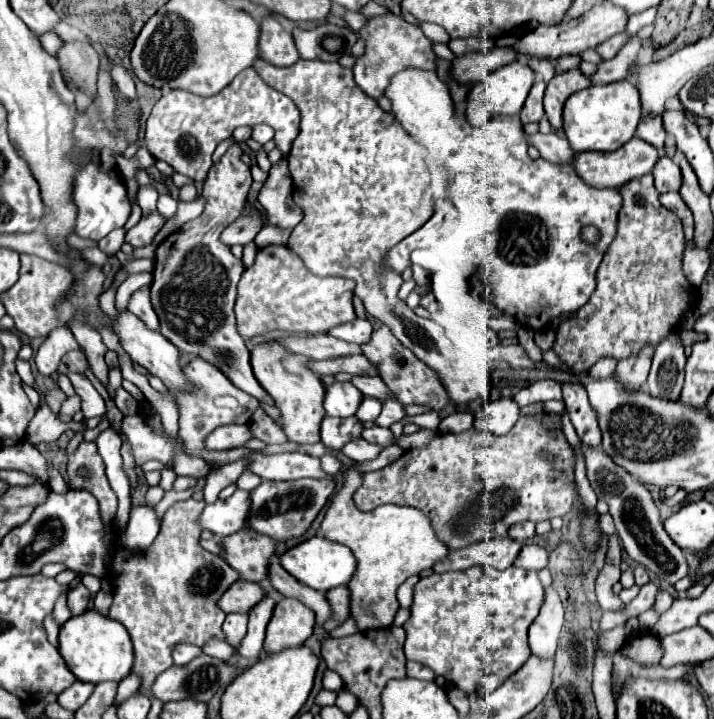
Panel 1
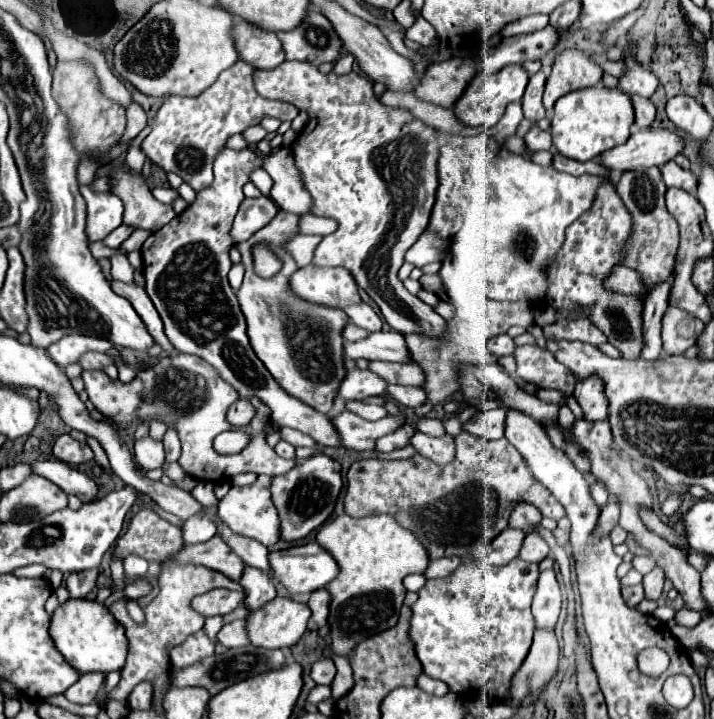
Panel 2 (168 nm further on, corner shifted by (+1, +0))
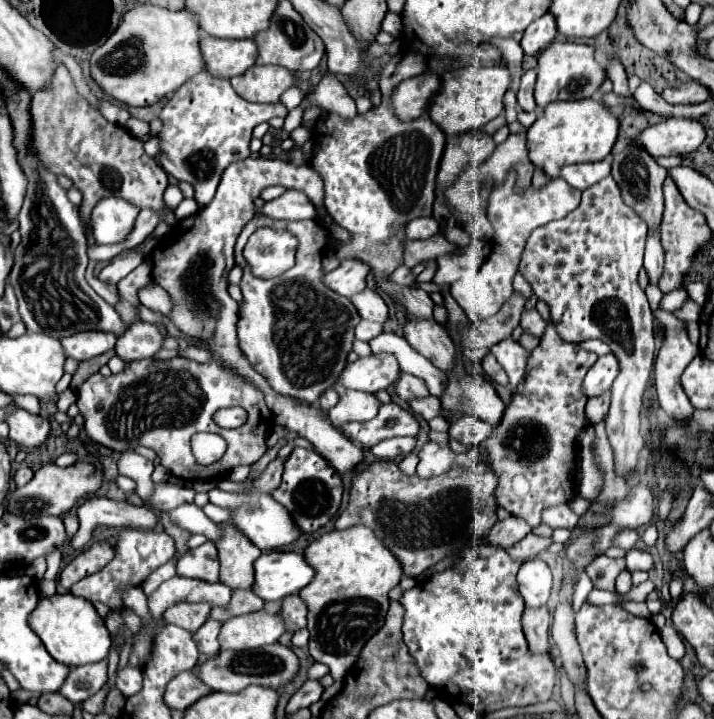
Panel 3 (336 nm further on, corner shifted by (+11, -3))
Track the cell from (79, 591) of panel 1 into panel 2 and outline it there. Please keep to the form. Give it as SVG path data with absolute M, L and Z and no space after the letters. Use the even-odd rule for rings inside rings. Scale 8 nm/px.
M87 570L87 572L69 574L69 578L65 580L65 586L67 586L71 598L85 598L95 588L97 574L99 574L99 570Z

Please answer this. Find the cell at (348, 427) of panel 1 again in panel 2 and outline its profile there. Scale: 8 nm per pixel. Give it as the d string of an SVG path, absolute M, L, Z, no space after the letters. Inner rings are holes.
M343 410L335 416L331 416L331 422L337 430L337 436L339 436L343 448L363 452L363 450L373 450L375 440L379 436L385 436L385 434L401 428L405 422L405 416L403 414L385 416L377 422L369 422L369 420L363 420L361 416L355 416L353 412Z

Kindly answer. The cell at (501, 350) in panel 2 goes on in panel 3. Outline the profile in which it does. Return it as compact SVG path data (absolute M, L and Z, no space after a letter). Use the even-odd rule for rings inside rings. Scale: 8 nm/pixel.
M505 339L501 343L497 343L491 353L497 357L499 365L505 369L505 373L509 375L509 389L513 391L519 381L523 379L525 375L525 369L527 369L527 357L529 357L529 351L515 339Z

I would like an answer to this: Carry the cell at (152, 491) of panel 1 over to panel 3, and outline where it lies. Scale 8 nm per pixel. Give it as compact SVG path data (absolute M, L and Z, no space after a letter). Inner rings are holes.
M125 529L117 541L117 555L115 559L105 565L105 569L77 581L71 587L71 593L77 597L85 597L87 601L103 603L111 609L123 609L121 603L121 587L125 583L133 583L133 587L141 585L157 567L165 565L175 555L175 545L163 545L163 535L157 531L141 531L141 529Z

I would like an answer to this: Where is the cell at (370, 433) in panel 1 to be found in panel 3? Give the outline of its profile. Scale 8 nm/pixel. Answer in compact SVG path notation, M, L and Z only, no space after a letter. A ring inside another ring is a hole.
M393 437L393 439L385 439L385 441L377 443L371 451L379 459L393 461L393 459L399 459L399 457L405 457L407 453L411 453L415 443L417 443L415 437Z

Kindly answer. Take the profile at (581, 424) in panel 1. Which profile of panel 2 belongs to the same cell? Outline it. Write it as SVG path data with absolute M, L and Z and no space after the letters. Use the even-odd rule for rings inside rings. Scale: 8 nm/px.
M591 376L583 382L577 382L573 398L583 408L583 418L599 422L607 418L607 398L603 394L603 384L597 376Z

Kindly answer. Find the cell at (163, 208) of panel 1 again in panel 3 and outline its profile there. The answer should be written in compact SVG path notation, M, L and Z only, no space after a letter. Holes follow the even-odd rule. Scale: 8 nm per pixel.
M175 183L167 185L167 189L165 189L165 203L169 207L177 207L181 201L183 201L183 193L181 193L179 185L175 185Z

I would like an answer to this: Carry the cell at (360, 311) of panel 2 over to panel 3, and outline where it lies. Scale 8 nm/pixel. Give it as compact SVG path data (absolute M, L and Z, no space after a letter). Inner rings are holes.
M365 289L357 295L351 297L353 305L357 307L359 315L367 321L377 321L377 323L385 323L385 319L389 317L389 307L385 303L385 299L379 295L377 289Z

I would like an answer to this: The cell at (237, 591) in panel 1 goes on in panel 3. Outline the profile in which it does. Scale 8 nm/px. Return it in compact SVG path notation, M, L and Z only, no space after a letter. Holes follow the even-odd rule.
M177 603L163 613L163 621L195 633L209 617L209 611L211 607L207 603Z

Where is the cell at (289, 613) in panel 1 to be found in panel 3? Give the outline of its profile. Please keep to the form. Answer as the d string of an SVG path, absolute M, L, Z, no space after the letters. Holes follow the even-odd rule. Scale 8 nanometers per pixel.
M265 611L231 617L221 625L219 643L221 649L247 651L275 643L285 633L283 621L277 615Z

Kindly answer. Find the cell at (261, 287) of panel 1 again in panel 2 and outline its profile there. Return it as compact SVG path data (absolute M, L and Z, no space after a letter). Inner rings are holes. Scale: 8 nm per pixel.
M305 266L297 270L289 288L301 300L311 304L323 304L329 308L347 308L359 304L359 288L345 268L313 268Z

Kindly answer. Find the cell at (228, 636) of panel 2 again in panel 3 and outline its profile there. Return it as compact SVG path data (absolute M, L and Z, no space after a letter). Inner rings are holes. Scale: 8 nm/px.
M207 619L199 631L195 631L195 643L197 643L197 649L199 653L207 655L207 657L213 657L219 653L219 641L217 641L217 635L219 635L219 629L221 629L221 623L215 621L215 619Z

